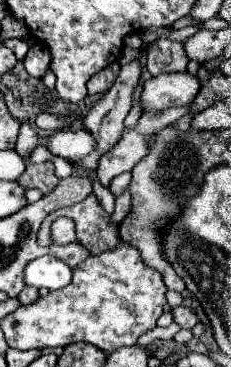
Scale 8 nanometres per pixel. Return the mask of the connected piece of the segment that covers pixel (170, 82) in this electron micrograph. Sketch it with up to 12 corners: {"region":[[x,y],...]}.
{"region":[[189,72],[145,80],[143,110],[189,106],[201,84]]}

